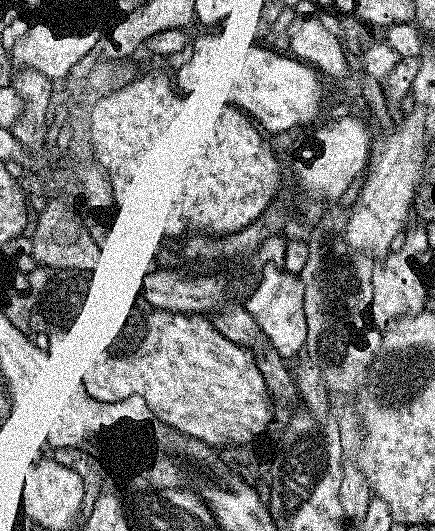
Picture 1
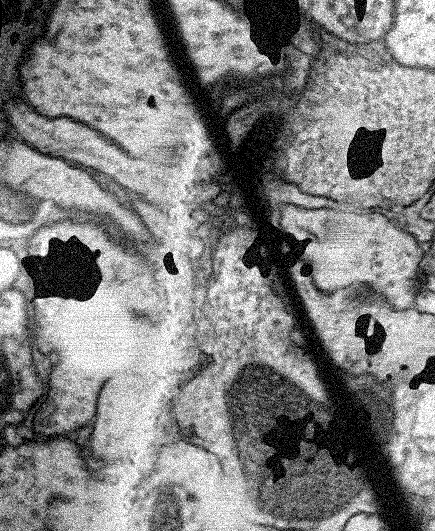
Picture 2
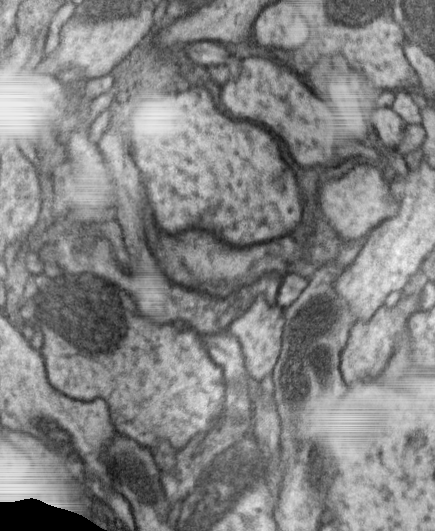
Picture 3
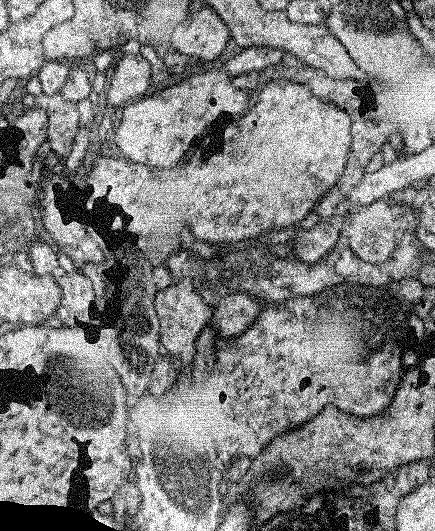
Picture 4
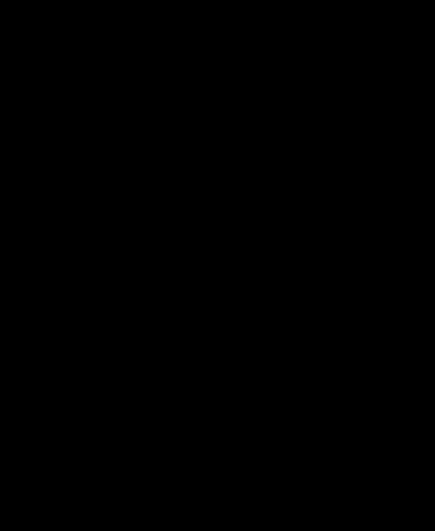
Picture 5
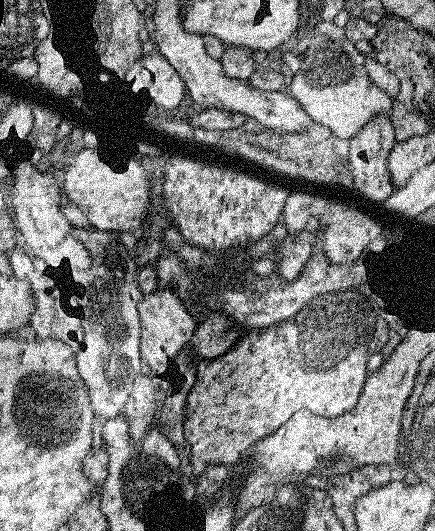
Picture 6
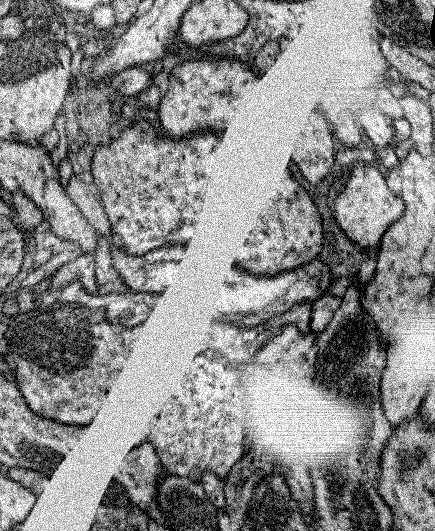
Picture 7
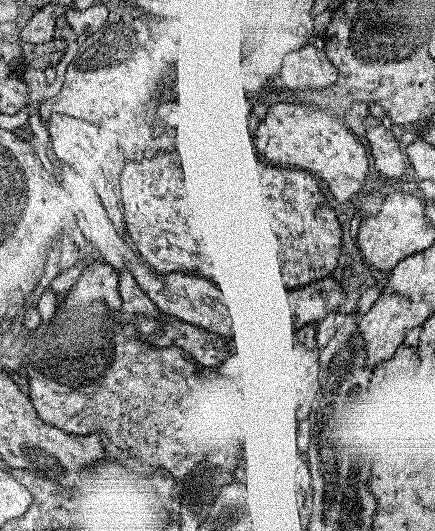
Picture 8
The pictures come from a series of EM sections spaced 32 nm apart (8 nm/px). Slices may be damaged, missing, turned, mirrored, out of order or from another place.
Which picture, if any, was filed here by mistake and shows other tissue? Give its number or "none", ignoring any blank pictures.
2

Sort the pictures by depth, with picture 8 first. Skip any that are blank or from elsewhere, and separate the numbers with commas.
8, 7, 3, 1, 6, 4

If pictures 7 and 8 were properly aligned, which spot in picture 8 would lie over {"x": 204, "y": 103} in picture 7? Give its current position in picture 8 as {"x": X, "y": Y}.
{"x": 298, "y": 142}

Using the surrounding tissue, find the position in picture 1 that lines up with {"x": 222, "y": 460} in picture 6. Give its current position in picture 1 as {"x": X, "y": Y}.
{"x": 227, "y": 444}

